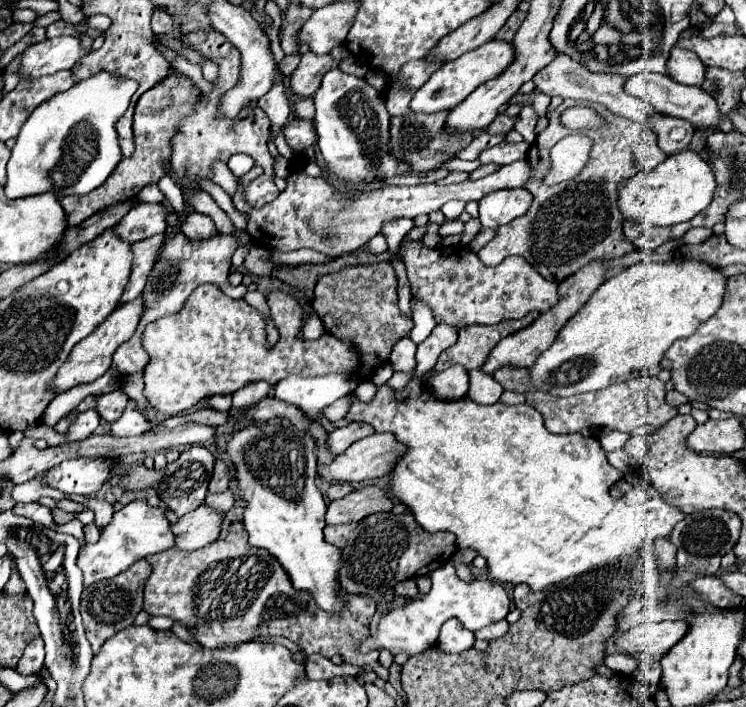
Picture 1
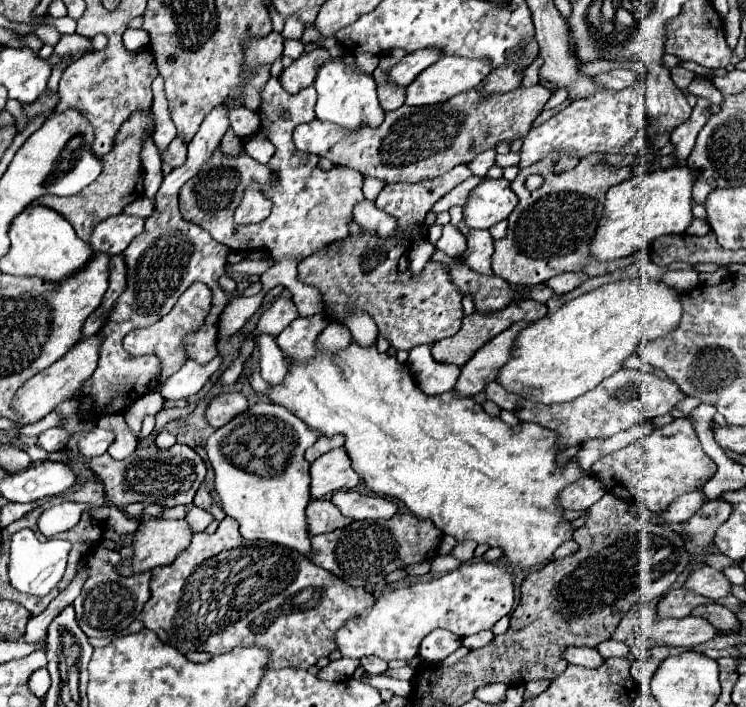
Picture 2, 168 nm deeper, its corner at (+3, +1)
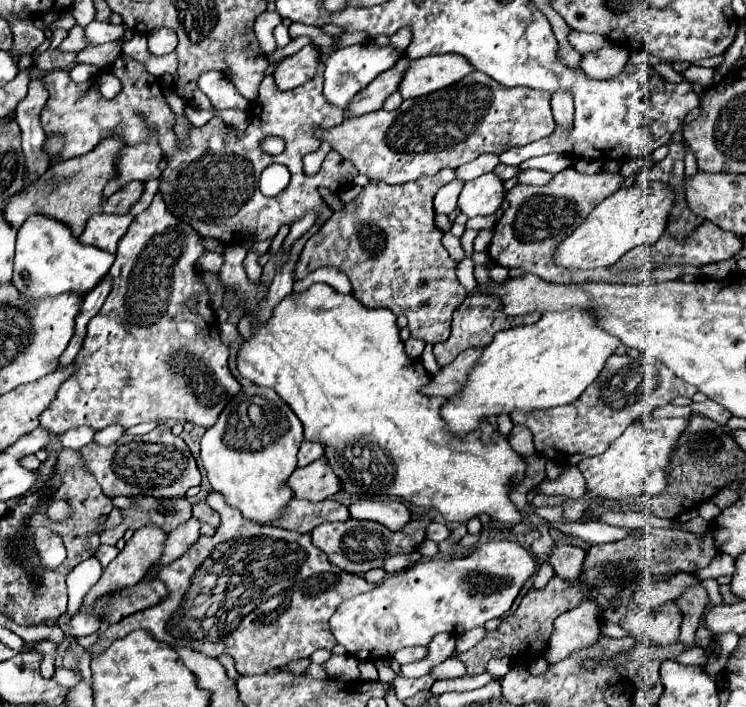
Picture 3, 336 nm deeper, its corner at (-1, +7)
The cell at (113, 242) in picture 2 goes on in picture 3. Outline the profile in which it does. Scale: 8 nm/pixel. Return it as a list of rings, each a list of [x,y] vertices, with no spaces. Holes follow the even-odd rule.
[[[95,214],[87,220],[85,232],[79,236],[83,244],[93,244],[109,254],[117,252],[117,242],[125,236],[135,216],[131,214]]]

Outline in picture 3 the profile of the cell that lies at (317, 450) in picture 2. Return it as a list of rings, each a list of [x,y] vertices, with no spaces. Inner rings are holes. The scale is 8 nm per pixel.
[[[305,440],[301,444],[301,448],[299,448],[299,466],[307,466],[313,460],[321,458],[325,454],[325,448],[323,446],[325,444],[321,444],[321,442],[309,442],[309,440]]]

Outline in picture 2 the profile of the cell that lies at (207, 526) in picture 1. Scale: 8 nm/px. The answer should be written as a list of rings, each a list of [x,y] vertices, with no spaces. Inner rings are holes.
[[[149,518],[137,528],[137,542],[131,544],[131,564],[117,564],[121,576],[133,576],[145,570],[173,562],[173,558],[185,550],[191,542],[191,532],[185,520]]]

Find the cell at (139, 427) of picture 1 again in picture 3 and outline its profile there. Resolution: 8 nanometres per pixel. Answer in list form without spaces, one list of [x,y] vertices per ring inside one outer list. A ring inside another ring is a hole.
[[[73,428],[65,434],[61,434],[61,444],[65,448],[71,448],[71,450],[81,450],[83,446],[91,444],[95,438],[95,430],[93,428]]]

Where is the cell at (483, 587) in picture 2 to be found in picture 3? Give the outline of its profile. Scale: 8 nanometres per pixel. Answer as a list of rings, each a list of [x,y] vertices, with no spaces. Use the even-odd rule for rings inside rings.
[[[493,540],[479,542],[475,552],[467,558],[453,560],[423,560],[407,570],[389,574],[379,586],[363,596],[345,600],[337,612],[331,616],[331,632],[347,652],[359,660],[371,658],[391,658],[399,648],[405,646],[427,646],[431,638],[439,632],[459,636],[475,626],[483,626],[491,618],[505,616],[519,594],[521,586],[535,572],[535,558],[513,540]]]

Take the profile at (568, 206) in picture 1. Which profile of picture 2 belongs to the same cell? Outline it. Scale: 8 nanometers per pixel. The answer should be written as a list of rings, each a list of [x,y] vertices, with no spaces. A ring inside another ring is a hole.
[[[555,154],[529,168],[521,168],[519,176],[511,184],[511,190],[517,194],[519,204],[507,218],[509,222],[507,236],[495,240],[495,252],[491,258],[493,272],[511,284],[535,286],[563,272],[583,272],[589,278],[593,278],[593,276],[609,274],[633,262],[633,256],[613,260],[613,262],[597,262],[589,256],[589,248],[587,248],[595,234],[597,222],[603,216],[605,192],[611,186],[629,180],[633,176],[633,168],[603,166],[599,164],[603,154],[589,154],[581,158],[577,168],[565,174],[553,174],[553,164],[559,156],[561,154]],[[531,174],[539,174],[545,180],[543,186],[533,192],[525,188],[525,180]]]

